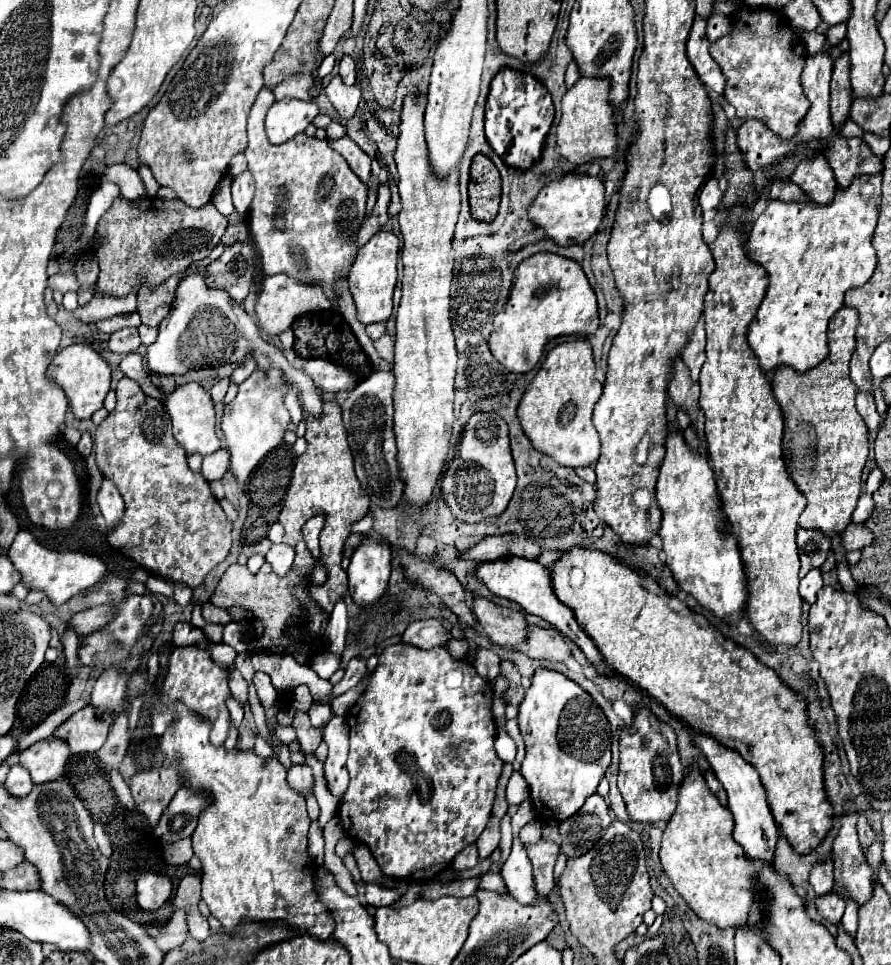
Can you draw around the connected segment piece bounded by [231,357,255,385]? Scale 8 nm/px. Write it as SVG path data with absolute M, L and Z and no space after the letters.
M247 357L245 359L245 363L243 365L239 365L235 371L233 371L233 375L231 375L231 381L233 383L237 383L237 385L241 385L251 373L255 371L255 359L253 357Z

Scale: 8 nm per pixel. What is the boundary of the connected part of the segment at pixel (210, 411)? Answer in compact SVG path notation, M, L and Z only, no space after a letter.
M185 383L177 387L165 401L165 407L171 415L173 423L173 435L177 443L191 455L191 453L201 453L209 455L215 453L221 447L221 441L215 433L215 405L211 401L211 395L199 385L199 383Z

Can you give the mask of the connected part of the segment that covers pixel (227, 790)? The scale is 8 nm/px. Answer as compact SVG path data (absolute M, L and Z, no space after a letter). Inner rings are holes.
M175 705L177 719L165 731L165 735L151 743L153 749L165 755L163 767L183 767L185 787L207 789L213 793L213 805L209 805L197 823L193 833L193 851L203 863L203 901L209 905L211 915L217 917L227 935L235 933L241 919L251 919L255 923L283 923L293 931L307 933L317 939L327 939L333 935L335 923L327 917L327 909L315 897L315 863L307 853L307 831L311 819L307 815L305 797L295 793L287 785L287 769L277 757L261 759L257 753L247 751L225 751L225 747L213 747L209 743L211 725L191 713L185 705ZM179 755L181 759L173 759Z

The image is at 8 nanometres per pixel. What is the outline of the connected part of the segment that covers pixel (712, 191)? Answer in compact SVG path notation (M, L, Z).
M709 179L699 193L699 205L703 209L703 221L711 221L715 217L721 199L723 199L723 191L719 189L719 181Z

